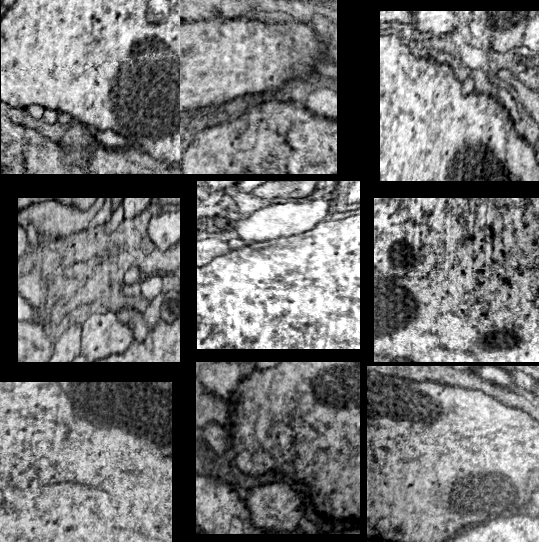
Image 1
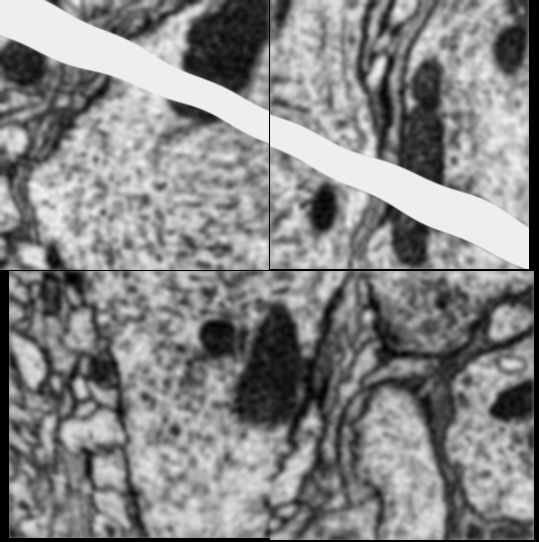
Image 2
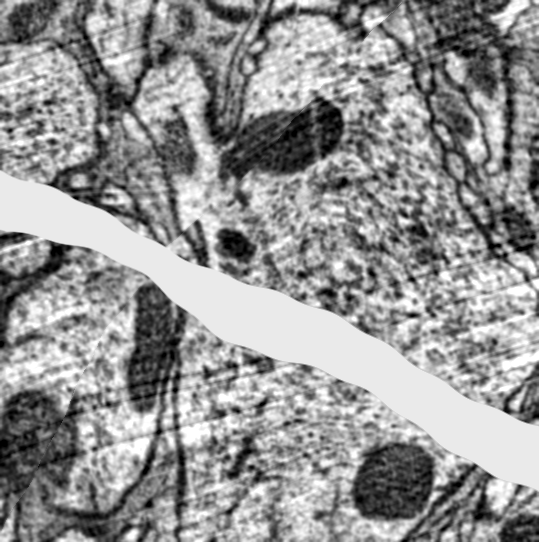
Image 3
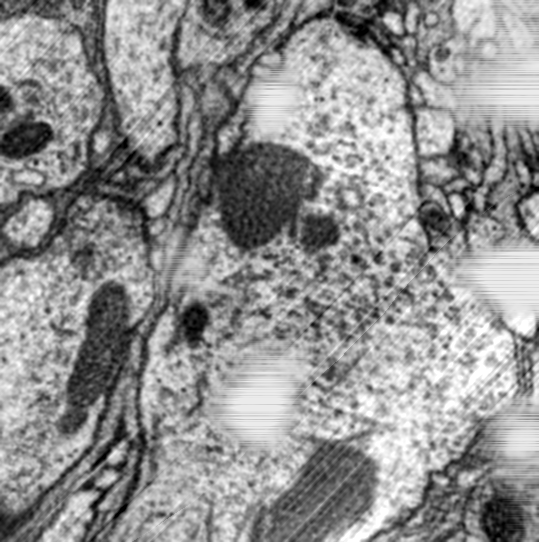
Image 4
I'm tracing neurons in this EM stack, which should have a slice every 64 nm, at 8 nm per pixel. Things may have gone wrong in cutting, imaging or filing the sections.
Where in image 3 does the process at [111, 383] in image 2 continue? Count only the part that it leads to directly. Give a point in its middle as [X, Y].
[455, 164]

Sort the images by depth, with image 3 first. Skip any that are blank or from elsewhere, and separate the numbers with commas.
3, 1, 4, 2

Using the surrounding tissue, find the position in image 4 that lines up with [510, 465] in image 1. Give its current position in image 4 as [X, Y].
[5, 454]

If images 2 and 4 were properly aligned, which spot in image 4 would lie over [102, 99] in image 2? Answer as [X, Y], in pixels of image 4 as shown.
[430, 472]

